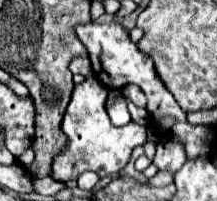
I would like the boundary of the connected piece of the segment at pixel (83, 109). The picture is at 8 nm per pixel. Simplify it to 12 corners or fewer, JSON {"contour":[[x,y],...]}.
{"contour":[[75,85],[55,181],[119,173],[147,127],[113,127],[107,87]]}

